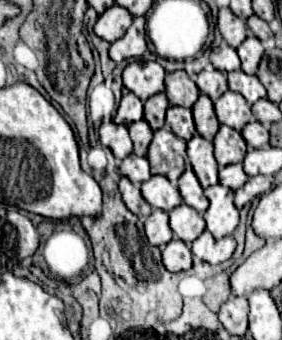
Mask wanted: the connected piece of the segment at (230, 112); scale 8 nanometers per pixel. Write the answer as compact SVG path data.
M228 90L224 92L216 104L214 104L216 116L220 120L220 124L226 124L234 130L242 130L250 120L252 120L252 110L250 104L236 92Z

